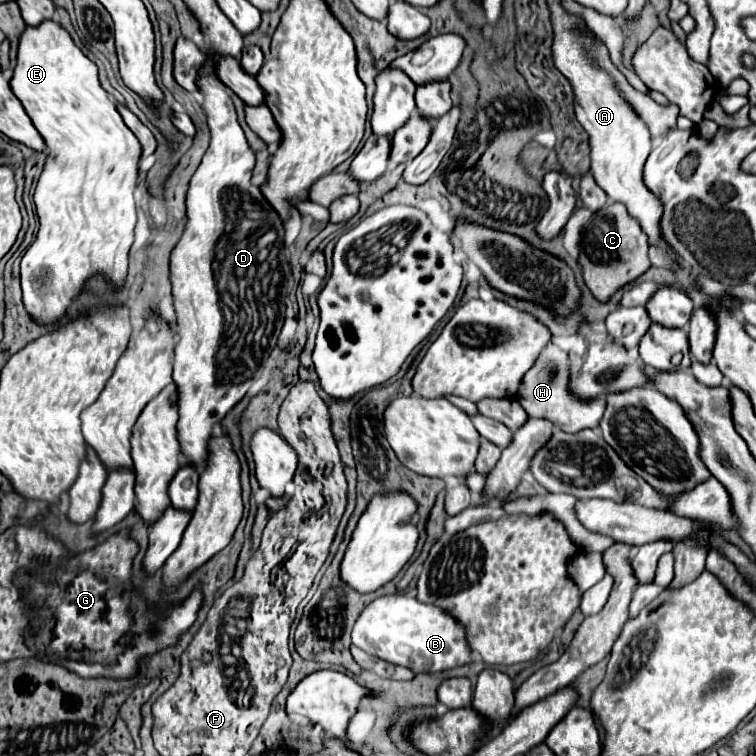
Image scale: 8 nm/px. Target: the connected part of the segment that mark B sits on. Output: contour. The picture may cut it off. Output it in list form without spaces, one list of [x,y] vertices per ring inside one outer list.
[[[417,583],[414,589],[410,589],[408,585],[404,590],[398,591],[404,593],[378,597],[364,607],[352,629],[354,645],[374,657],[408,667],[414,673],[436,673],[472,661],[464,627],[454,617],[450,617],[444,609],[436,605],[420,603],[416,599]]]

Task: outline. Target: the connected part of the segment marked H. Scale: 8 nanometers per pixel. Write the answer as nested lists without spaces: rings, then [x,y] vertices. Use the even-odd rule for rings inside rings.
[[[548,343],[542,349],[542,355],[538,355],[536,367],[530,367],[530,373],[526,373],[526,379],[522,379],[522,387],[518,389],[516,401],[524,407],[528,417],[540,417],[552,421],[556,427],[568,433],[576,433],[586,427],[598,427],[604,411],[606,411],[606,399],[594,397],[594,399],[578,399],[572,395],[572,391],[564,391],[564,387],[570,387],[570,361],[568,355],[558,349],[556,345]]]

